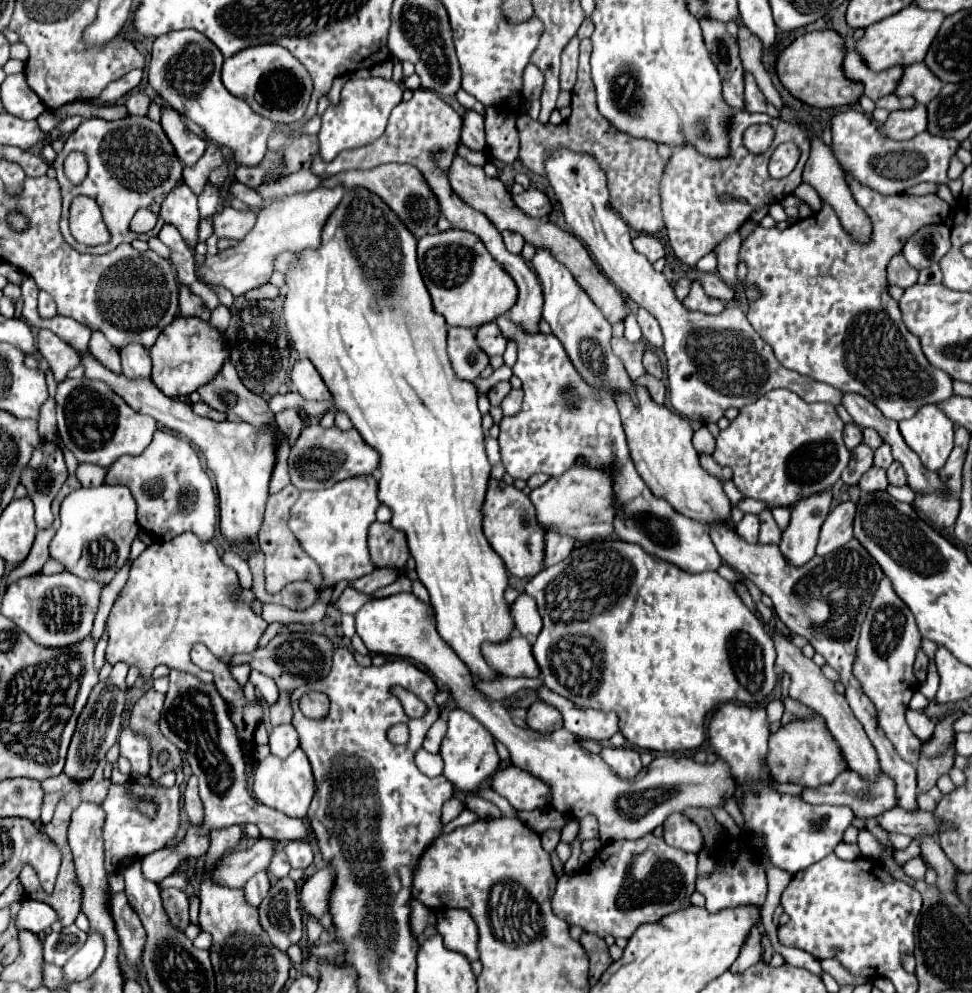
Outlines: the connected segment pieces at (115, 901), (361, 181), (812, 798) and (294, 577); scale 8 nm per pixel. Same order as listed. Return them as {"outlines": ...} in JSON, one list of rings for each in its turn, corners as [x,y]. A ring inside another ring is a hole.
{"outlines":[[[[112,893],[112,903],[108,903],[108,909],[112,911],[114,927],[126,959],[136,971],[140,971],[140,953],[144,951],[146,943],[146,931],[142,929],[140,917],[132,909],[124,893]]],[[[380,165],[364,171],[344,171],[334,177],[328,177],[322,181],[322,187],[336,187],[338,183],[344,183],[346,187],[364,187],[372,193],[376,193],[398,217],[400,221],[408,227],[408,231],[420,239],[428,233],[436,231],[436,223],[442,217],[440,215],[440,203],[436,195],[432,195],[432,189],[428,187],[424,175],[414,165]]],[[[854,771],[842,773],[832,785],[820,789],[806,789],[804,801],[820,805],[848,805],[856,817],[870,819],[896,805],[894,783],[888,775],[880,775],[874,783],[860,779]]],[[[288,485],[280,493],[270,495],[268,503],[266,503],[266,513],[264,513],[264,523],[262,523],[262,529],[258,535],[258,545],[266,557],[266,591],[268,593],[276,593],[284,585],[294,583],[294,581],[308,581],[316,589],[320,589],[320,583],[322,583],[322,575],[320,575],[320,569],[316,567],[316,561],[304,553],[304,549],[300,547],[300,541],[292,535],[292,531],[288,529],[288,523],[286,523],[290,507],[298,499],[298,495],[300,495],[300,491],[296,491],[296,487],[292,487],[292,485]]]]}

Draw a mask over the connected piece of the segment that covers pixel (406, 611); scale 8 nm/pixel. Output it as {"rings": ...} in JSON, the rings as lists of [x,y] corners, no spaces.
{"rings":[[[396,593],[368,601],[356,613],[356,633],[362,637],[370,653],[404,657],[424,665],[450,689],[450,695],[460,709],[468,711],[494,735],[494,739],[508,747],[516,767],[540,777],[550,785],[554,809],[572,819],[594,815],[598,819],[598,839],[602,843],[616,839],[640,839],[654,827],[662,825],[664,819],[674,811],[684,811],[688,807],[722,807],[722,799],[734,795],[734,779],[728,771],[728,765],[720,759],[712,765],[700,765],[690,757],[660,755],[648,767],[644,767],[636,779],[620,779],[620,775],[616,775],[616,771],[612,771],[612,767],[608,767],[600,755],[582,749],[570,731],[558,729],[544,735],[532,729],[516,727],[502,701],[494,701],[476,689],[468,667],[460,661],[456,651],[452,651],[452,647],[440,639],[434,611],[414,593]]]}

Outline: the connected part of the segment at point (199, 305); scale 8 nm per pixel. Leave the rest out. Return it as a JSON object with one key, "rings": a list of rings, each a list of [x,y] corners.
{"rings":[[[180,285],[180,315],[182,317],[202,317],[202,319],[210,319],[210,309],[186,285]]]}

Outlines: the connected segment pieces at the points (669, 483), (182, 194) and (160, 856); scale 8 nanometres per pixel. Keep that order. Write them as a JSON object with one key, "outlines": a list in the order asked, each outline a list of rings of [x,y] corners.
{"outlines":[[[[634,383],[634,395],[636,395],[636,401],[632,401],[630,393],[616,391],[614,393],[614,401],[616,401],[620,417],[622,417],[622,425],[624,425],[626,437],[628,437],[630,455],[634,459],[636,471],[646,481],[646,485],[652,489],[652,493],[658,495],[658,497],[664,497],[672,507],[676,507],[676,511],[680,511],[682,515],[686,515],[690,519],[696,519],[700,523],[712,523],[712,521],[724,519],[724,521],[728,521],[732,525],[732,521],[730,521],[730,507],[732,505],[730,505],[728,497],[722,491],[722,483],[716,477],[708,475],[708,471],[704,471],[700,467],[700,463],[698,463],[698,451],[692,447],[692,435],[694,435],[694,431],[690,427],[690,421],[684,421],[680,415],[676,415],[674,411],[670,411],[668,407],[658,405],[648,395],[646,387],[640,387],[640,385]]],[[[184,179],[166,195],[160,217],[166,223],[172,223],[184,241],[196,247],[196,231],[198,231],[198,197],[194,191],[184,183]]],[[[170,671],[170,691],[166,693],[160,731],[182,751],[184,759],[192,767],[192,773],[198,777],[200,797],[204,801],[204,819],[200,825],[190,825],[186,837],[180,843],[164,847],[140,859],[144,877],[152,879],[154,883],[172,875],[184,861],[204,857],[208,851],[208,833],[212,829],[254,823],[258,825],[262,837],[272,837],[282,843],[306,837],[302,819],[286,817],[284,813],[268,809],[262,803],[256,803],[256,799],[252,799],[252,791],[248,789],[246,781],[246,763],[240,751],[240,739],[228,715],[228,705],[212,685],[194,683],[194,679],[196,677],[190,673]]]]}

